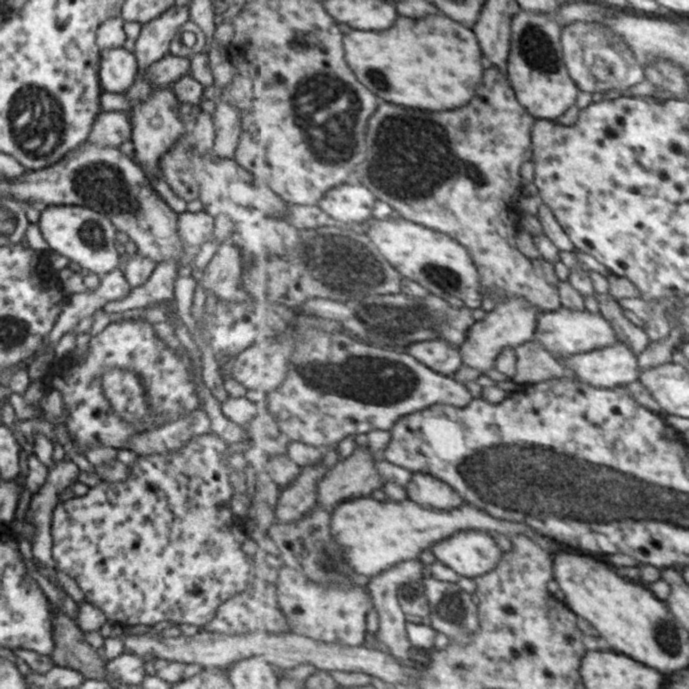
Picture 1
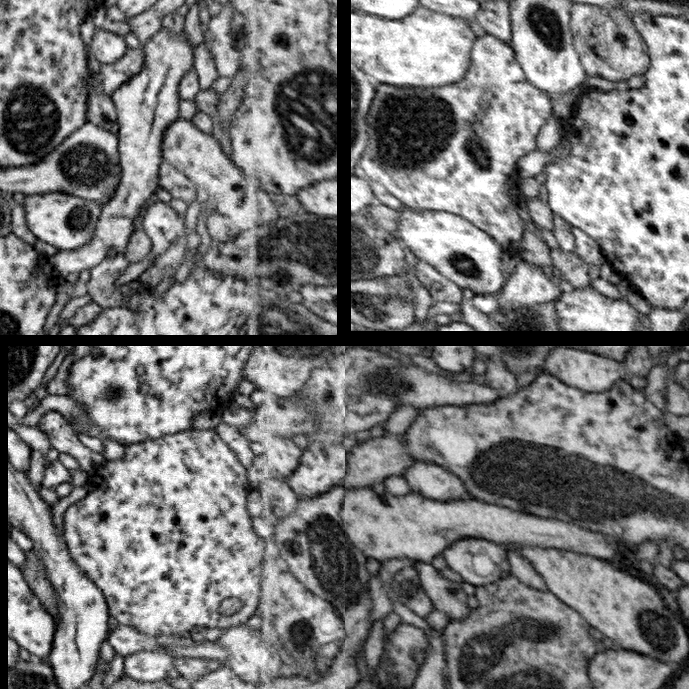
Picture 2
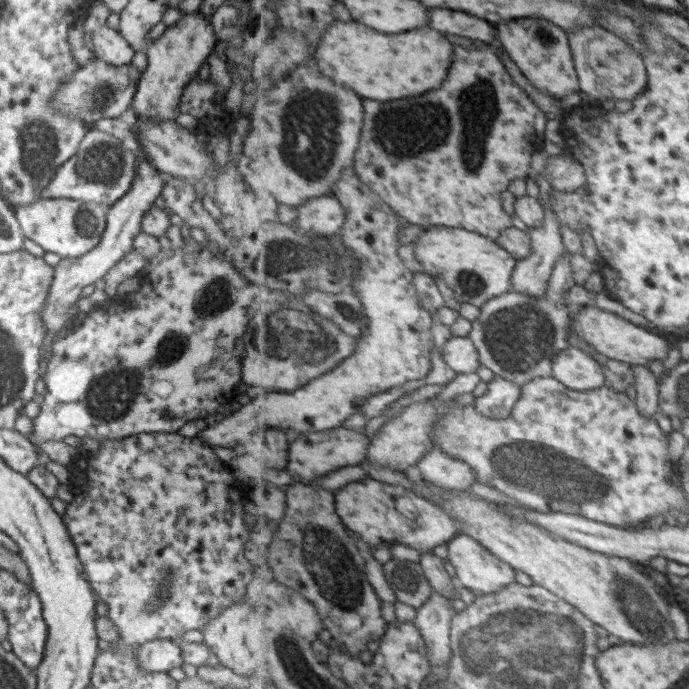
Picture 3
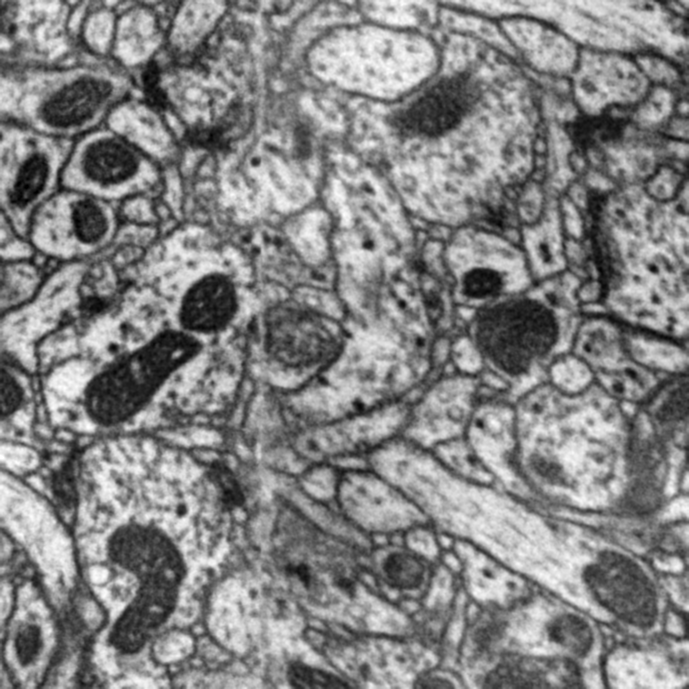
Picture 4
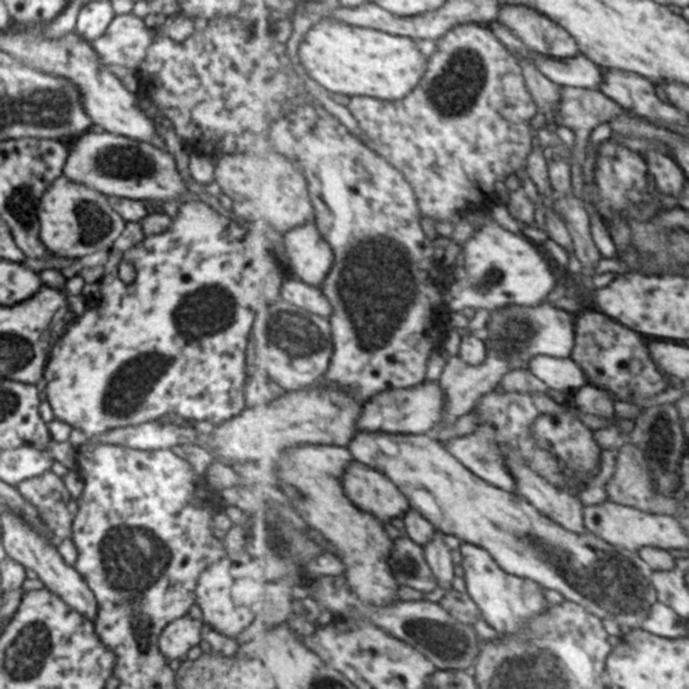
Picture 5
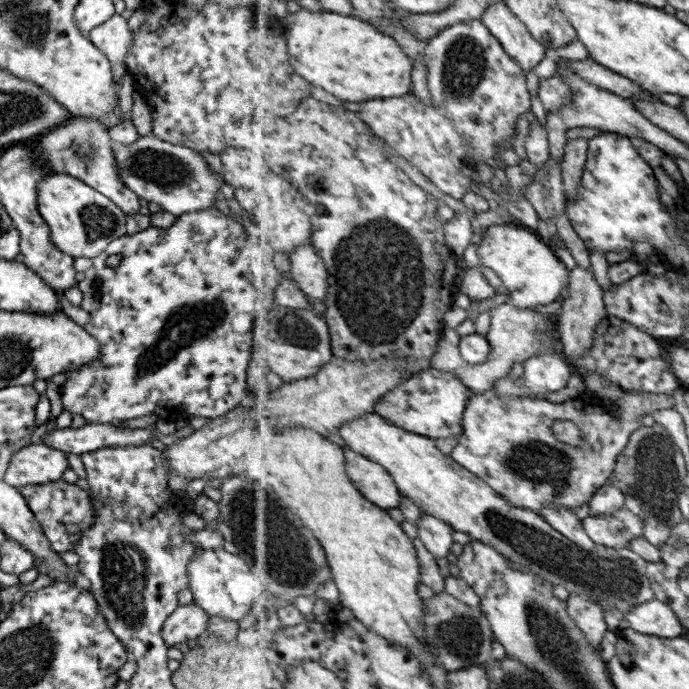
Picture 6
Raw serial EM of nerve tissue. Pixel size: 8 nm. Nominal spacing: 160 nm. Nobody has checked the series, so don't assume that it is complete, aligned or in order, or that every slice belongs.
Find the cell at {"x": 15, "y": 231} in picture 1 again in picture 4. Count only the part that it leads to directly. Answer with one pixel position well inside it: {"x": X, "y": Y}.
{"x": 1, "y": 242}

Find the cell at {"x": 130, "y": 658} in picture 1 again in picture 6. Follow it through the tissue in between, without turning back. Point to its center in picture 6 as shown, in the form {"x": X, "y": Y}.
{"x": 188, "y": 622}

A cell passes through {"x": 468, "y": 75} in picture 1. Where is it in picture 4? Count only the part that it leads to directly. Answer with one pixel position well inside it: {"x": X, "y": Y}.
{"x": 370, "y": 60}

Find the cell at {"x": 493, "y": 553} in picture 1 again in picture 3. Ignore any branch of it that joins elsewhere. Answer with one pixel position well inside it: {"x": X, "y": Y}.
{"x": 481, "y": 571}

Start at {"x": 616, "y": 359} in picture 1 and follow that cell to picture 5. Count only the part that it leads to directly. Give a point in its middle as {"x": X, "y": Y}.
{"x": 563, "y": 374}

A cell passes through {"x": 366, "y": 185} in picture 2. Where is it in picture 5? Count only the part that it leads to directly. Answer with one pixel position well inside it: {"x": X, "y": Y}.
{"x": 312, "y": 258}

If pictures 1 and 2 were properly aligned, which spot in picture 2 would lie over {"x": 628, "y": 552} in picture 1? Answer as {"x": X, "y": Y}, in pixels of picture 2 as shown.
{"x": 628, "y": 553}

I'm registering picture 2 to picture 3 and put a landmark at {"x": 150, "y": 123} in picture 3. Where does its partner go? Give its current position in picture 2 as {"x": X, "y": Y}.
{"x": 142, "y": 113}

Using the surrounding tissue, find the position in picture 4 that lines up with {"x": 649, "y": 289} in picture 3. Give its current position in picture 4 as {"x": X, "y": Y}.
{"x": 649, "y": 289}

